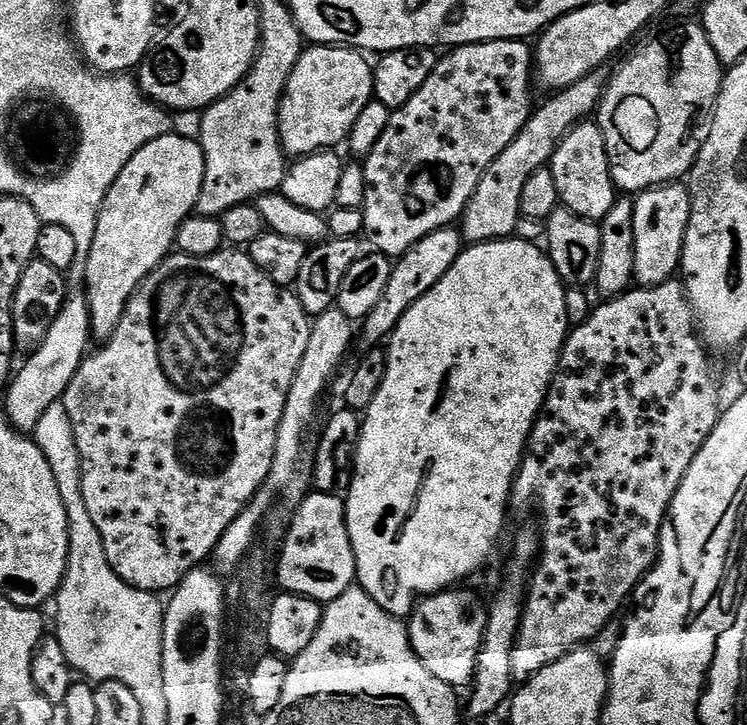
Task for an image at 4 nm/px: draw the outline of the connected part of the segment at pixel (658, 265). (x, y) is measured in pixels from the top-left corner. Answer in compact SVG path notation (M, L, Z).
M673 182L671 184L659 184L657 188L647 188L644 192L639 193L634 200L634 280L639 287L653 288L662 282L673 279L681 271L680 260L684 257L684 239L686 230L690 226L690 210L692 209L692 195L688 193L687 183Z

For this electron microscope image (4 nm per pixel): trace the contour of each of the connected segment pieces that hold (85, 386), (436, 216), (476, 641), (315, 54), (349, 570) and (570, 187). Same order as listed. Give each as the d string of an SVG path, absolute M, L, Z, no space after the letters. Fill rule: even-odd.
M228 246L209 256L167 256L138 285L112 337L103 341L102 346L97 347L100 348L97 352L95 349L84 357L62 403L70 418L70 426L74 426L74 442L78 442L78 454L82 462L82 498L86 501L86 510L94 526L98 526L98 534L102 534L102 550L106 550L106 562L110 562L114 574L118 574L122 582L140 592L168 594L183 582L189 572L201 567L207 556L209 559L215 553L230 522L234 522L234 518L244 512L248 503L268 481L274 466L282 410L286 410L286 398L290 394L290 386L294 386L294 374L298 374L302 354L306 354L311 329L312 320L295 291L270 282L270 278L266 278L266 274L262 274L262 270L250 262L247 251Z
M487 40L481 44L461 44L459 48L451 49L447 54L441 55L437 59L430 78L422 82L422 90L418 90L418 94L414 94L414 98L410 98L406 106L393 111L390 122L382 133L382 138L378 138L378 146L374 146L374 150L370 150L370 154L362 160L366 174L366 198L362 209L363 235L368 236L369 242L372 243L369 245L375 251L389 258L398 258L403 252L410 250L414 242L426 238L426 234L434 234L434 230L455 225L463 217L464 207L470 202L474 190L478 190L478 182L482 182L482 174L486 174L490 162L494 162L494 158L498 158L498 154L502 154L502 150L506 150L506 146L514 142L514 138L522 130L522 126L526 126L528 117L534 111L534 103L532 104L534 52L529 45L528 48L526 45L524 40Z
M445 590L435 592L432 596L425 596L413 608L411 616L407 617L408 637L412 643L414 654L442 682L446 682L453 690L467 689L474 678L474 670L478 662L478 650L484 641L484 627L488 621L483 611L472 612L472 596L468 592L456 592L460 590Z
M308 46L298 58L280 96L280 145L289 157L299 158L335 149L347 141L358 114L374 98L373 65L365 53L343 46Z
M309 491L301 504L295 505L292 525L284 536L284 545L280 548L280 561L276 564L276 576L280 579L280 588L285 592L293 592L311 600L319 600L328 605L338 594L357 583L356 559L348 533L346 522L345 501L339 495L330 492Z
M599 123L575 124L554 150L550 167L554 174L554 182L558 185L563 207L587 220L598 222L606 218L610 206L614 206L618 198L618 189L610 174L608 151Z

